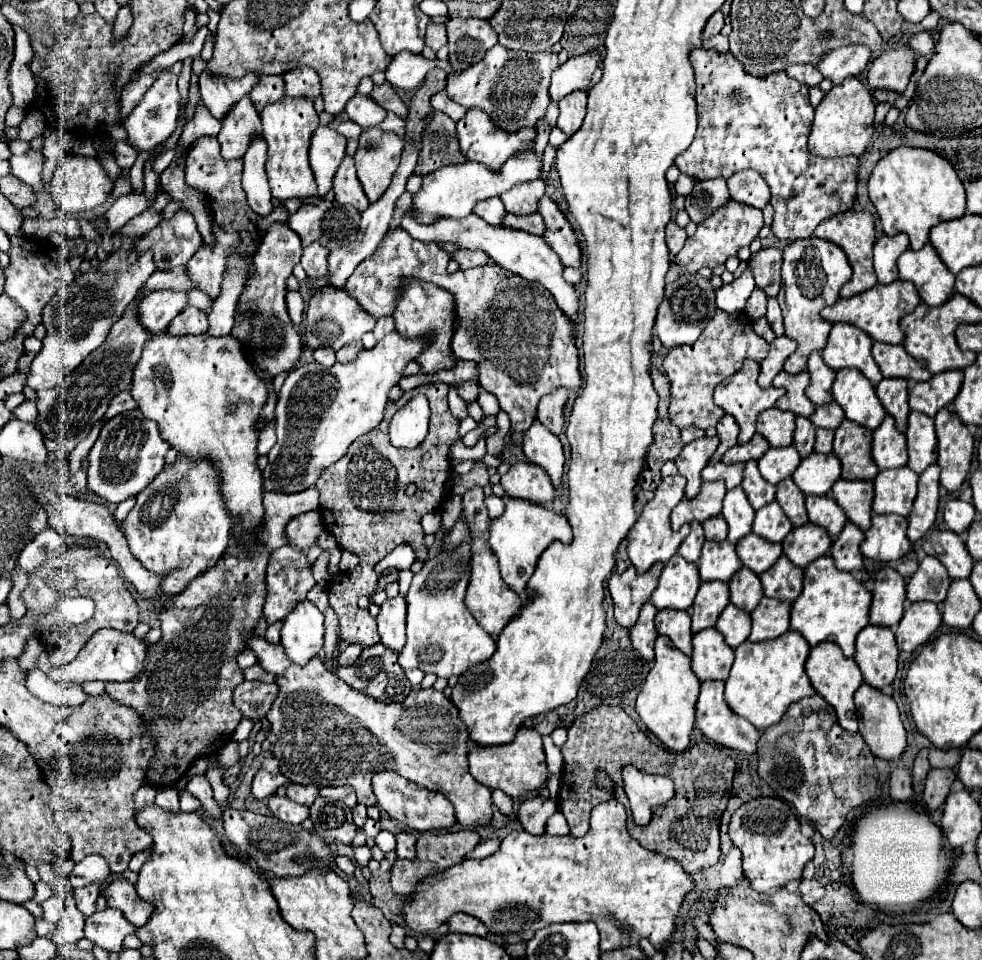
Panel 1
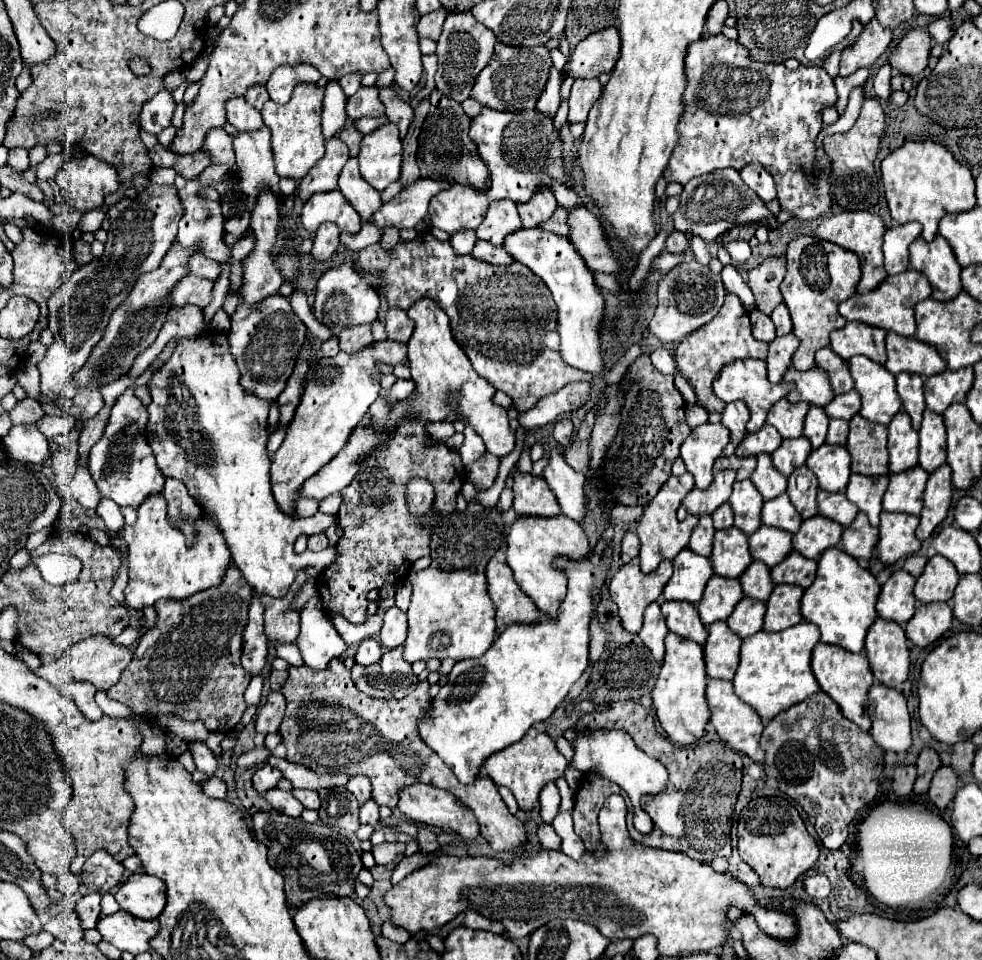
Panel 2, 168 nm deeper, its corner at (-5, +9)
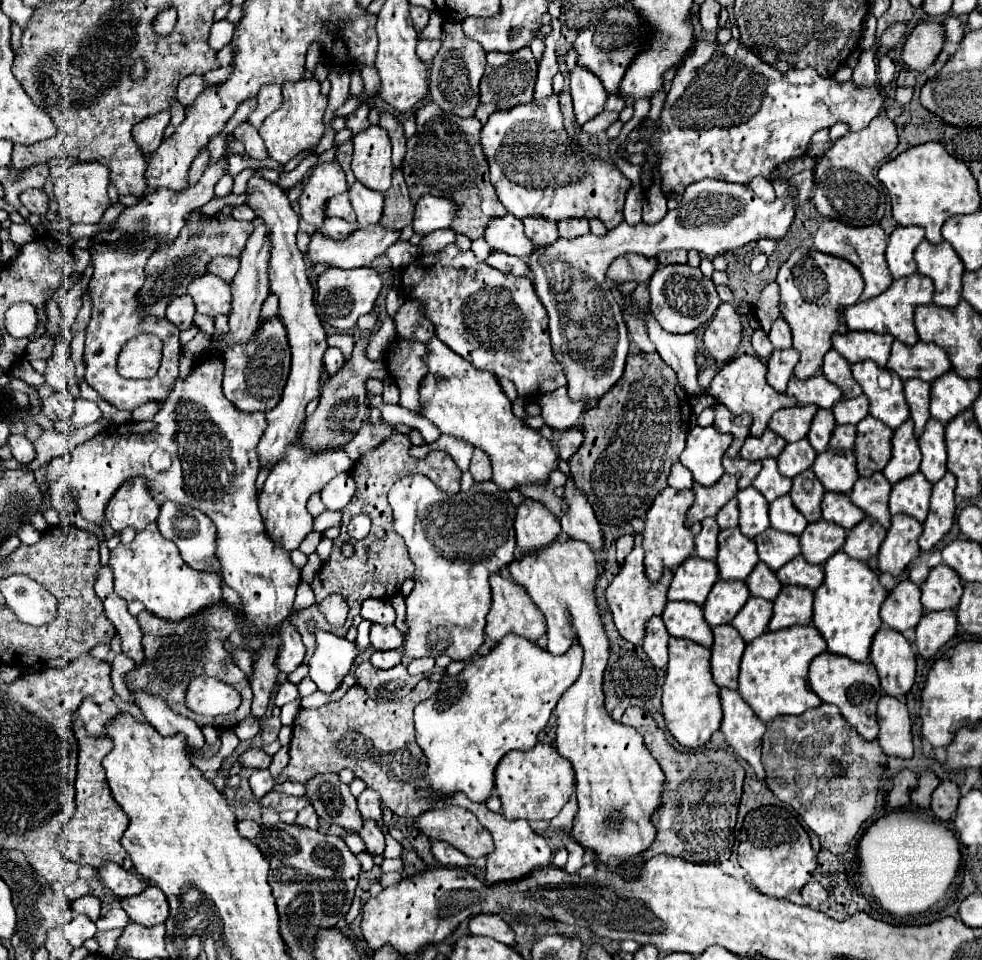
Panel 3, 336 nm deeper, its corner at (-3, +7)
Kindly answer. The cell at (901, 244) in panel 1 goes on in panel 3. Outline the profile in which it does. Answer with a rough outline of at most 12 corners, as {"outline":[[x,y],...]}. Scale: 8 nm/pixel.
{"outline":[[898,226],[886,262],[894,278],[916,272],[914,250],[924,240],[918,226]]}

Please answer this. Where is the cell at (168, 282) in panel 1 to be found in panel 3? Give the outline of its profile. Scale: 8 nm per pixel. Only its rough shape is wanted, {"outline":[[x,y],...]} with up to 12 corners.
{"outline":[[212,258],[208,272],[230,282],[238,272],[238,258]]}

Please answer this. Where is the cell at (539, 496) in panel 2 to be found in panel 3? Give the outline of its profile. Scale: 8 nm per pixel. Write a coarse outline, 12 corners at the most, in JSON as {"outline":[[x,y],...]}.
{"outline":[[524,498],[516,510],[516,544],[538,550],[562,532],[558,518]]}

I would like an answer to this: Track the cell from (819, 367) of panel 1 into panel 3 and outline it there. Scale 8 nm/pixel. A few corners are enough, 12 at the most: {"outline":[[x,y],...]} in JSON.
{"outline":[[826,352],[822,372],[844,398],[856,398],[862,388],[850,364],[836,352]]}

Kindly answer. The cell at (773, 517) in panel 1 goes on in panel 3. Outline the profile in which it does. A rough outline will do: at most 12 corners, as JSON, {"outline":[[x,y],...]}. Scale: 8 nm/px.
{"outline":[[790,496],[770,504],[770,526],[800,536],[806,518]]}

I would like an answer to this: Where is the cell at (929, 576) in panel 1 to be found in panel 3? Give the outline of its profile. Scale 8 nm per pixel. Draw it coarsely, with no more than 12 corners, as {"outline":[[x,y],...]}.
{"outline":[[950,566],[930,570],[920,590],[926,610],[956,608],[962,580]]}

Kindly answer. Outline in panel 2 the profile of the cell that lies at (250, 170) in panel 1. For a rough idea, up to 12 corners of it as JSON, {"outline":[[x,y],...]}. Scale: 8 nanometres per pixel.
{"outline":[[262,190],[252,210],[252,252],[238,296],[254,306],[284,282],[272,258],[278,204]]}

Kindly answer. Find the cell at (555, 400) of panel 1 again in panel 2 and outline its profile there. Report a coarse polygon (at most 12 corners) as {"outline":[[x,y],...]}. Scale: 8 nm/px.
{"outline":[[562,418],[554,426],[554,438],[568,446],[572,438],[572,422]]}

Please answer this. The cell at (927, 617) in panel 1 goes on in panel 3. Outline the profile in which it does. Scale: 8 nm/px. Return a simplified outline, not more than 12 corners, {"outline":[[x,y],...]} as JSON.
{"outline":[[954,610],[928,612],[916,626],[918,654],[930,658],[956,632]]}

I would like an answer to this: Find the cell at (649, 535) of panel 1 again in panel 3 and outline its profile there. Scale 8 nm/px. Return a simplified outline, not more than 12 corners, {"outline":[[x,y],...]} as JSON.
{"outline":[[666,486],[642,532],[646,576],[656,582],[694,550],[686,510],[694,492]]}

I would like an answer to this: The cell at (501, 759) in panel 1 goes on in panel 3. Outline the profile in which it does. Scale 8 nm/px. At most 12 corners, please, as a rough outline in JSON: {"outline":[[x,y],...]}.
{"outline":[[538,742],[500,760],[494,790],[508,820],[552,820],[574,770]]}

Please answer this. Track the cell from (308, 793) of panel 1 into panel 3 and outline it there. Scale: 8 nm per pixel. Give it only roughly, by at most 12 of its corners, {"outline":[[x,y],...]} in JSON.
{"outline":[[312,804],[298,812],[296,824],[318,828]]}

